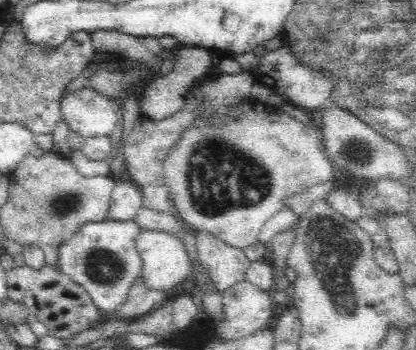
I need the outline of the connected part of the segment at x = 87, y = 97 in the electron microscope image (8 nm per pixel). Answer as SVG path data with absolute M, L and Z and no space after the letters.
M93 88L69 92L61 98L61 120L79 136L111 136L117 126L117 102Z

